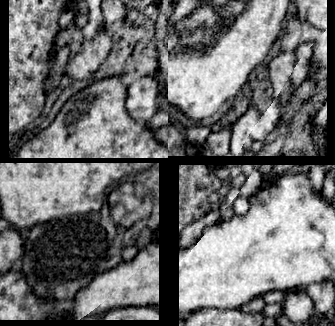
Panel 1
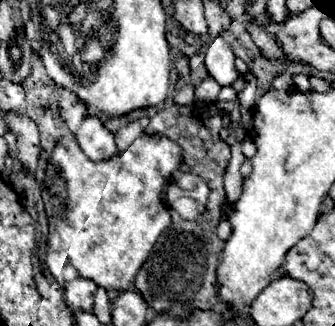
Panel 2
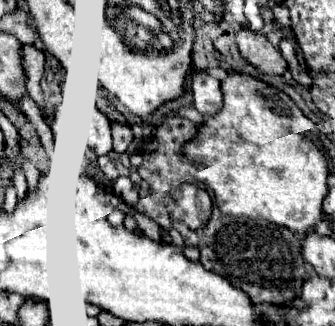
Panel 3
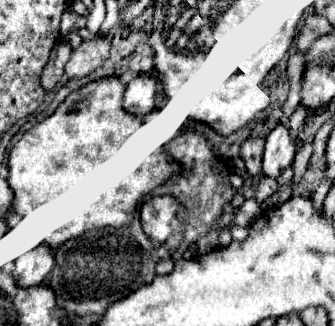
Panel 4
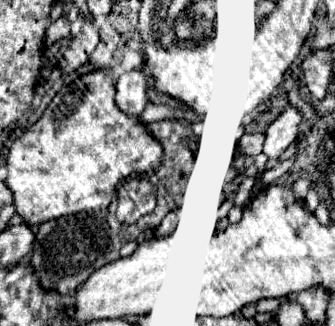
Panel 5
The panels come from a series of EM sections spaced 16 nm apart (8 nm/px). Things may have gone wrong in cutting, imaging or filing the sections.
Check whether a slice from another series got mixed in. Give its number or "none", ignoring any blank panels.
none

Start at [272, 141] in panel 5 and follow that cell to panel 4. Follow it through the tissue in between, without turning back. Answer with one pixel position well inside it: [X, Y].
[281, 149]

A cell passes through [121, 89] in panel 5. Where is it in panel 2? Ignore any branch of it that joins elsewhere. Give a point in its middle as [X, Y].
[94, 137]

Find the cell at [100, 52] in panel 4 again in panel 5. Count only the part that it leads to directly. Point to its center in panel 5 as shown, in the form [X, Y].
[83, 45]

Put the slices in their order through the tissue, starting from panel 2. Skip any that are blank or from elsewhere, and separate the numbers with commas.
2, 5, 1, 3, 4

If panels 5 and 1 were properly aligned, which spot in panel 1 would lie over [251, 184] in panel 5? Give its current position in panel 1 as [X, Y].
[259, 175]

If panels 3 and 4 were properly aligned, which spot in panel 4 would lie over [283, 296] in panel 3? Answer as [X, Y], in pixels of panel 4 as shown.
[75, 306]

